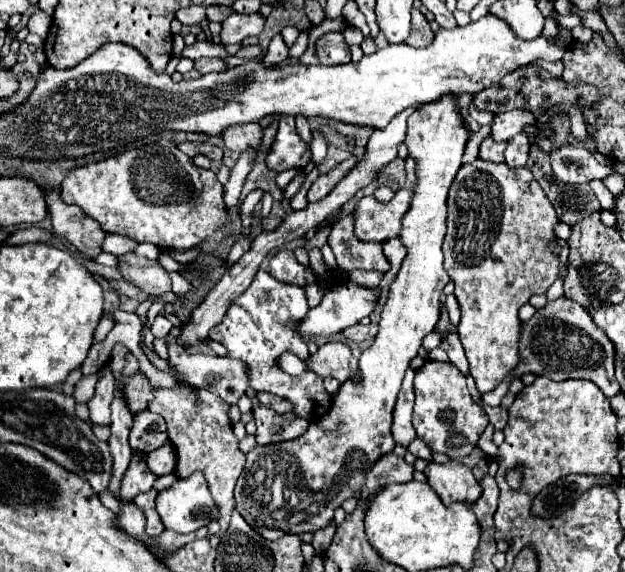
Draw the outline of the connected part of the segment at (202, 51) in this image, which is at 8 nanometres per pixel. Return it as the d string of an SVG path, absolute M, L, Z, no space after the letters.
M195 42L191 46L185 46L179 54L181 58L201 58L201 56L217 56L217 58L227 58L227 52L221 44L213 44L213 42Z

